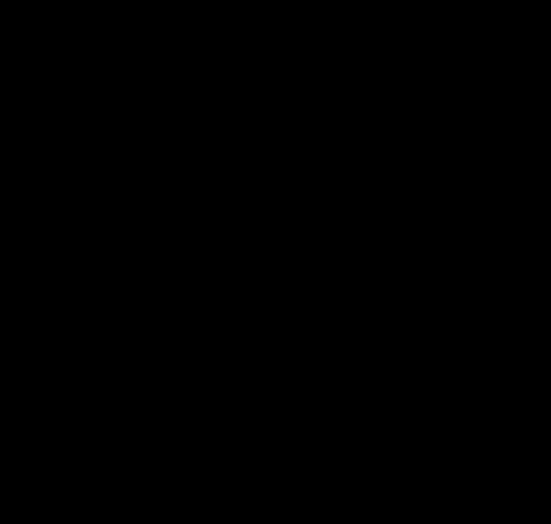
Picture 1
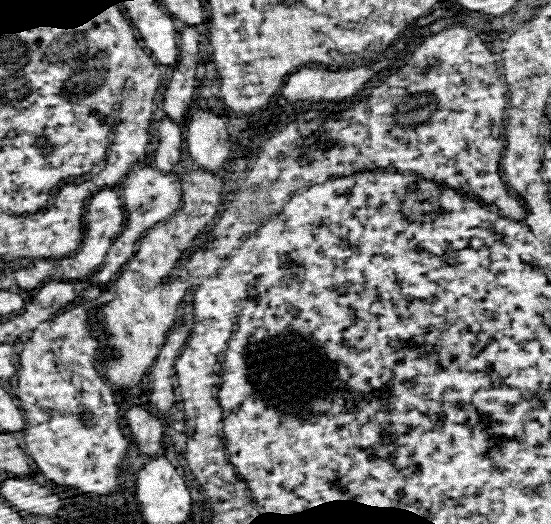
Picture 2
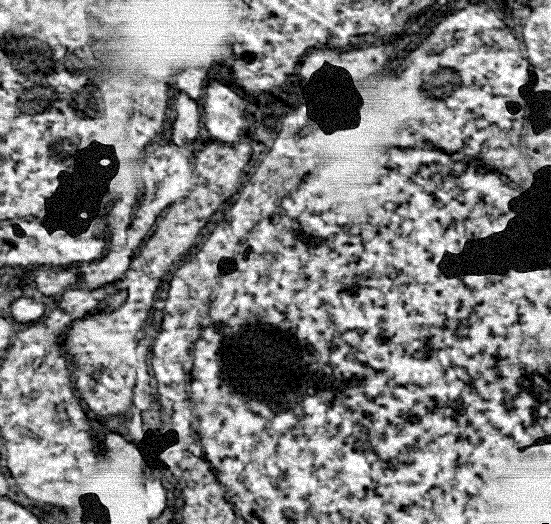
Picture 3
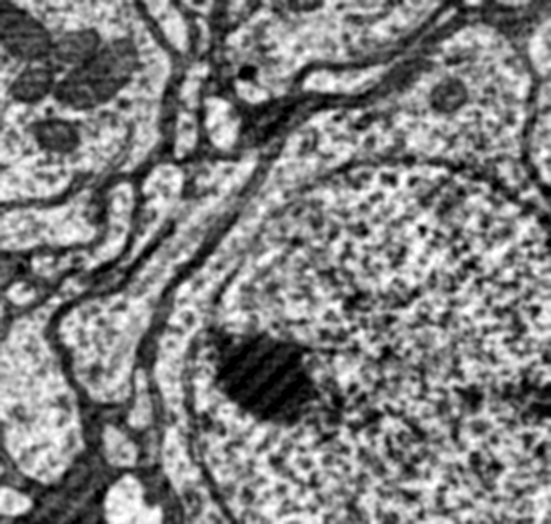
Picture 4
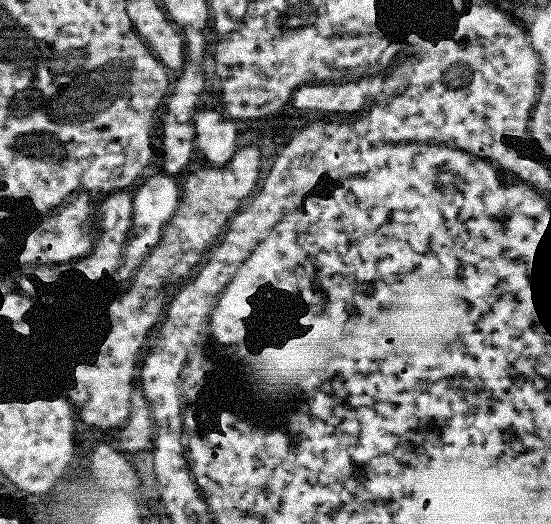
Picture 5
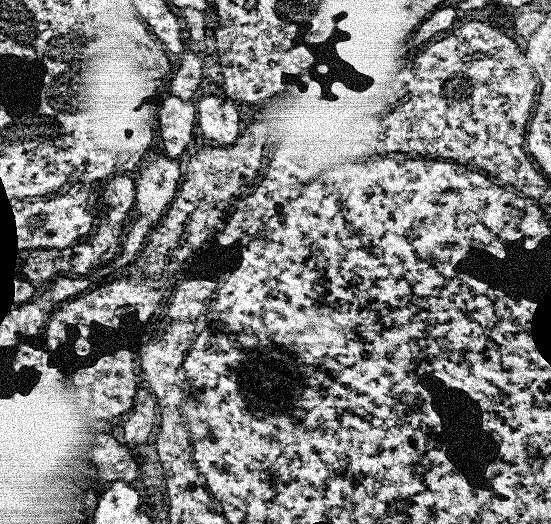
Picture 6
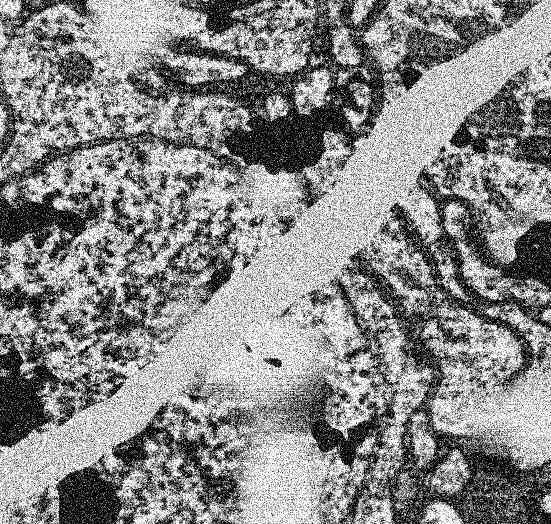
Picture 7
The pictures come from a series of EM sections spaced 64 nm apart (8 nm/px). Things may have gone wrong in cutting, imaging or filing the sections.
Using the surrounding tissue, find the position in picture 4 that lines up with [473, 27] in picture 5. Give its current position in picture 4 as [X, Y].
[468, 42]

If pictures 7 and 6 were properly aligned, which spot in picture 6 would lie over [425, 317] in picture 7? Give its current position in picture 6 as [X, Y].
[148, 288]

